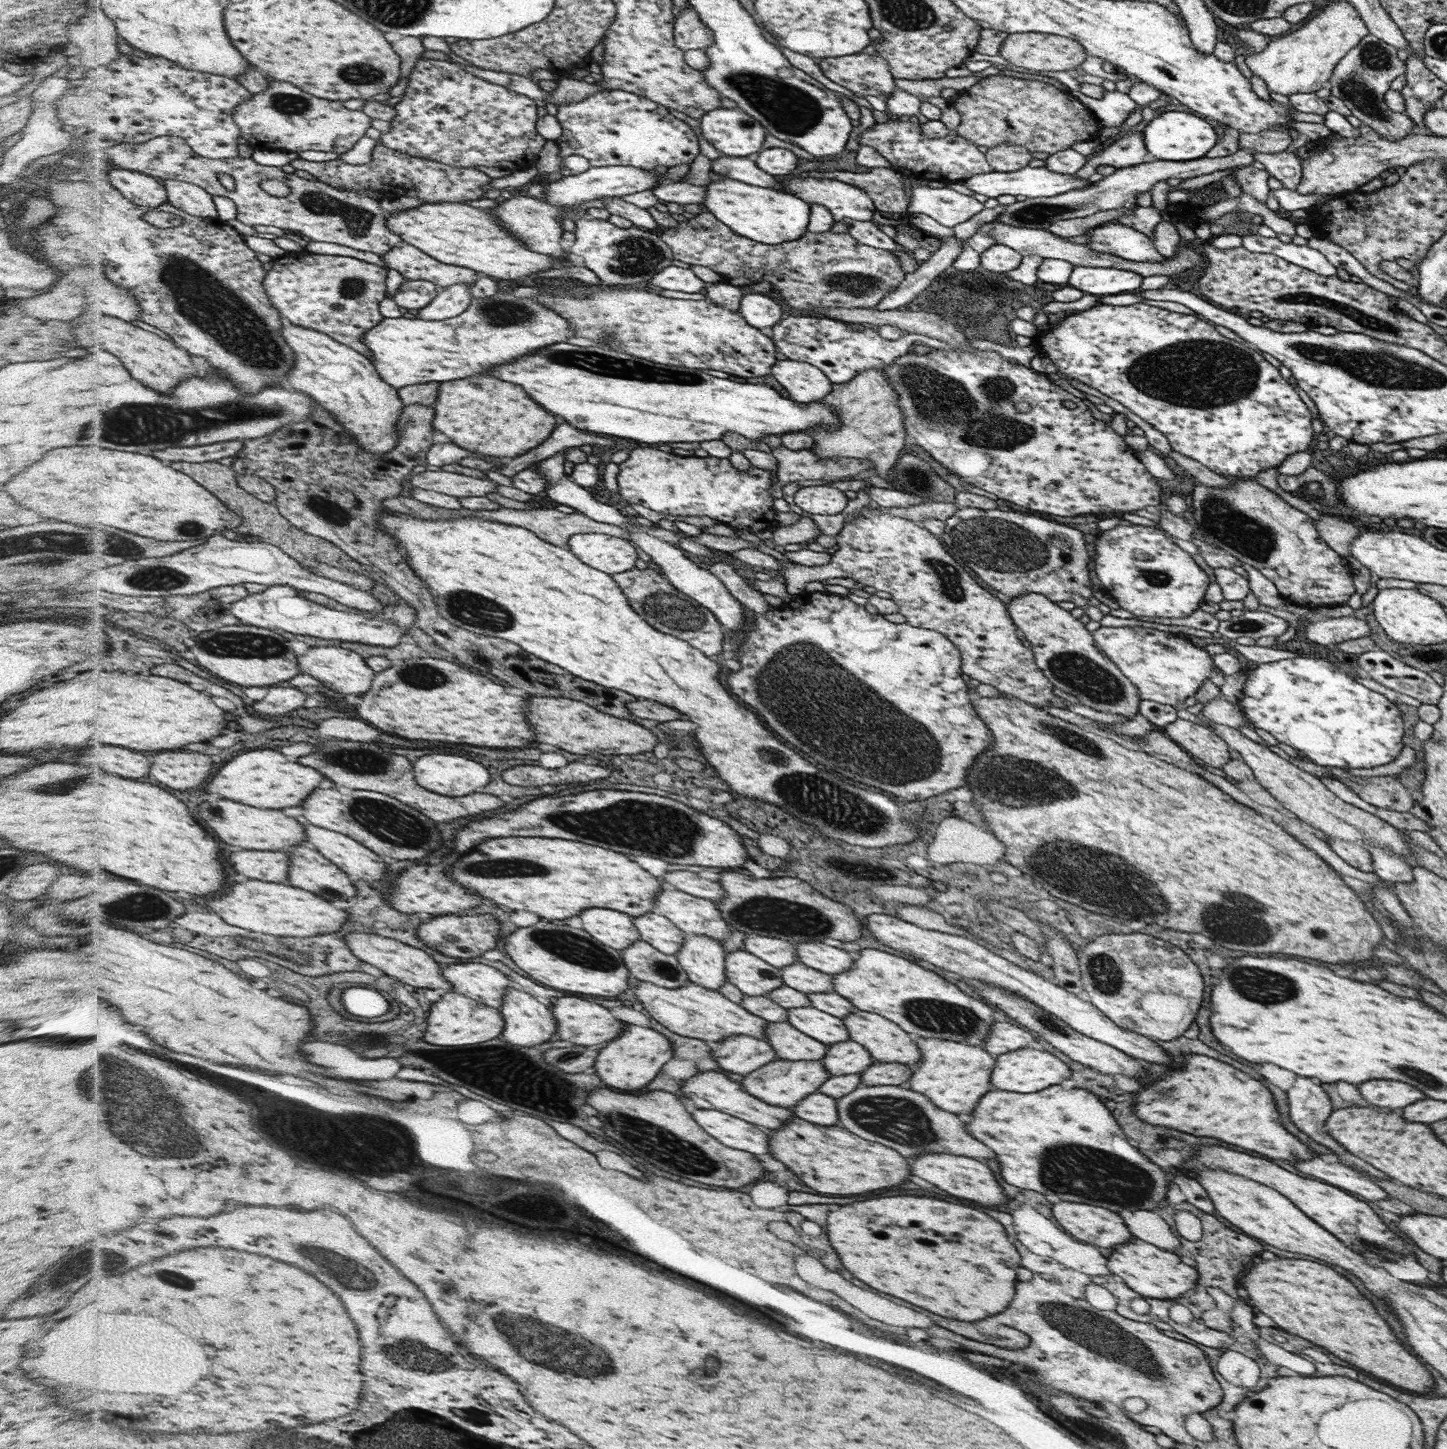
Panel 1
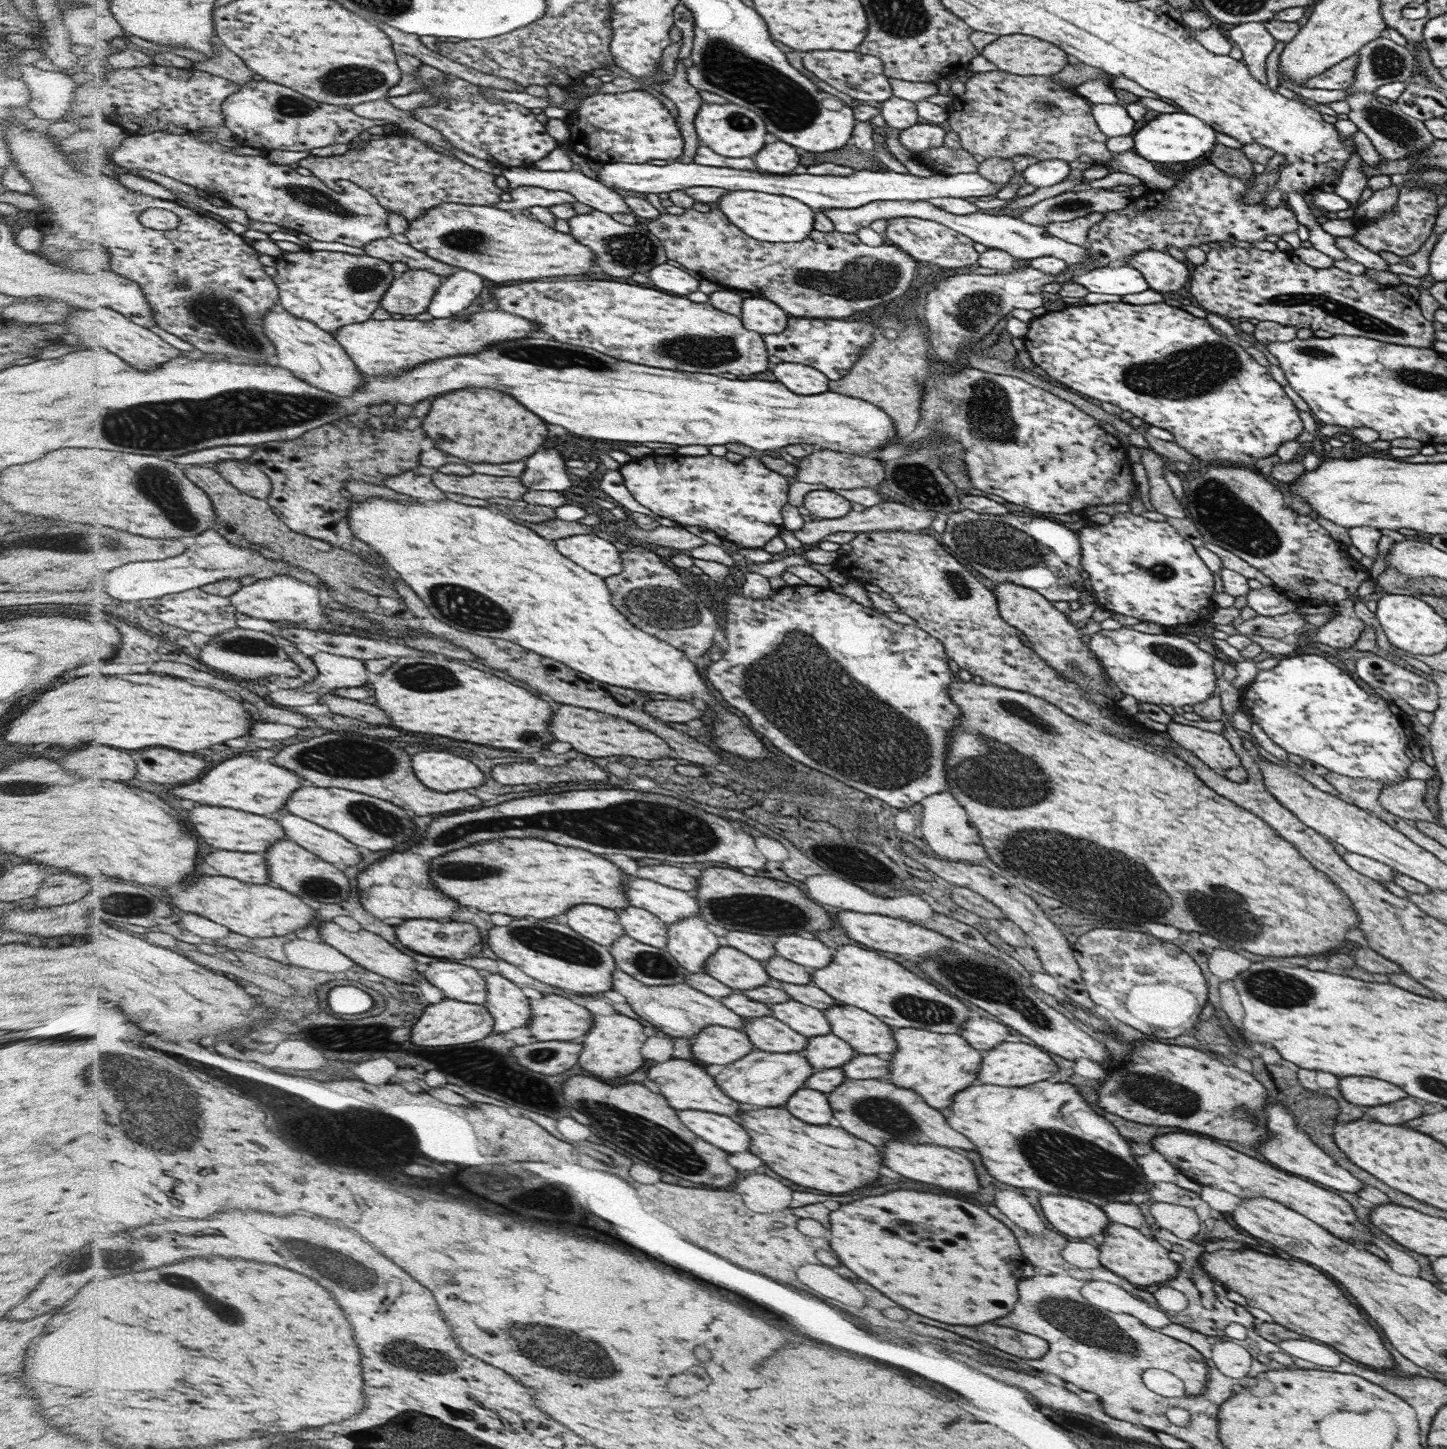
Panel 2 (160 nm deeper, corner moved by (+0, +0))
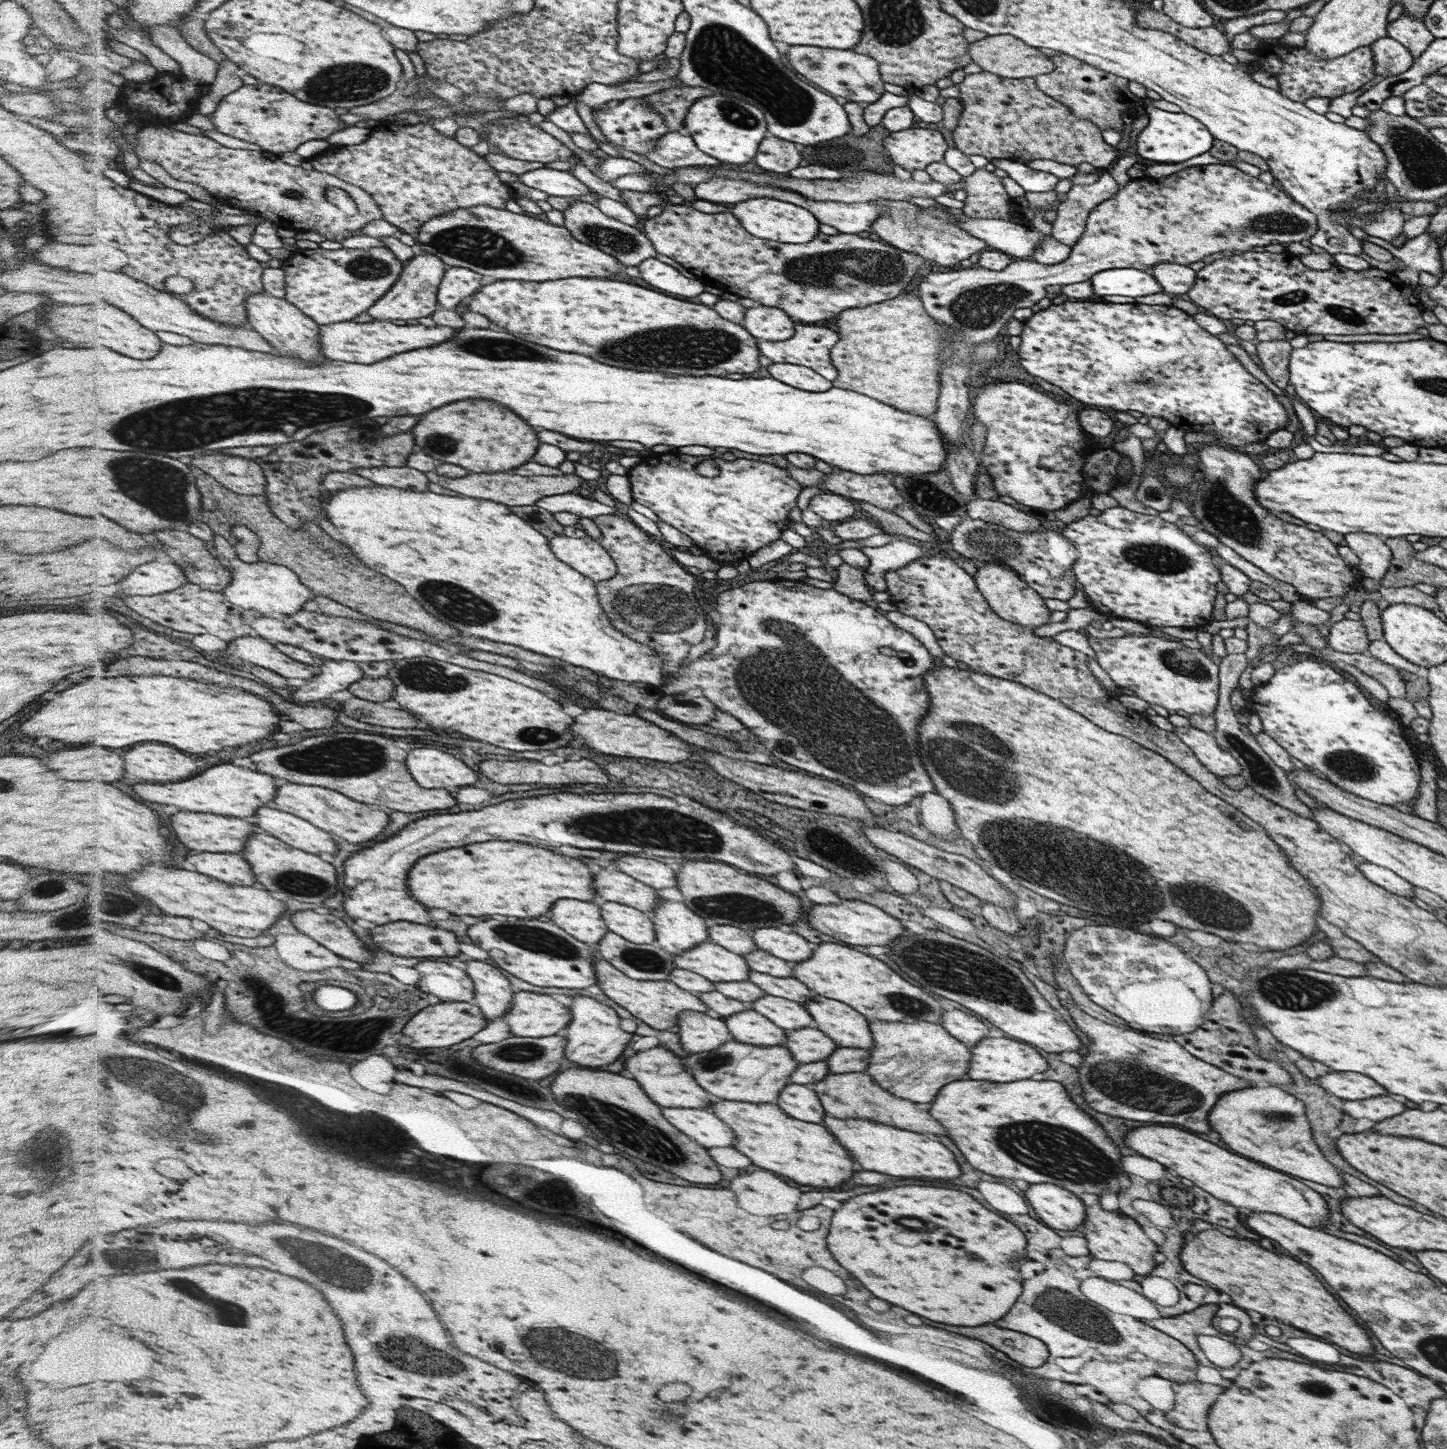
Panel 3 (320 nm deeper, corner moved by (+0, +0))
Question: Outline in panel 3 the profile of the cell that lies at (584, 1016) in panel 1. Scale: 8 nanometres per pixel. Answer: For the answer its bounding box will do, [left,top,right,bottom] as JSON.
[500,991,571,1038]

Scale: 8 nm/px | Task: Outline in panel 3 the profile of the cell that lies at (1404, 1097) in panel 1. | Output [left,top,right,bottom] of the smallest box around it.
[1317,1072,1388,1100]

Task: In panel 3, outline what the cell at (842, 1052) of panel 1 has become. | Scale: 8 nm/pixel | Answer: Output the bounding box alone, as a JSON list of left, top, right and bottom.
[785,1028,838,1063]

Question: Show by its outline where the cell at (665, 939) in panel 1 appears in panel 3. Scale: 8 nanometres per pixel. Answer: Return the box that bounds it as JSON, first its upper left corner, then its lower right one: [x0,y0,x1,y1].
[599,901,656,944]

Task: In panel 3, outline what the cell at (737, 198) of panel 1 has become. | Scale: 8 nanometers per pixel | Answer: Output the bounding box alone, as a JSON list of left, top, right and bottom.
[731,198,819,244]

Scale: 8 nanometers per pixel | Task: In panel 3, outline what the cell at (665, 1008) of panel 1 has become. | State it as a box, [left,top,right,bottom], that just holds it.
[594,955,712,1031]

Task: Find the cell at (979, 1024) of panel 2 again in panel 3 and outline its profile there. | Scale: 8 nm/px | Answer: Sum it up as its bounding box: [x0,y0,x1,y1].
[941,1010,990,1048]

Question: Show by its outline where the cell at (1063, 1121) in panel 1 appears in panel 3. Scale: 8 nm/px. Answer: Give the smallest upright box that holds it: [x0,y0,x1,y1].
[930,1079,1129,1195]

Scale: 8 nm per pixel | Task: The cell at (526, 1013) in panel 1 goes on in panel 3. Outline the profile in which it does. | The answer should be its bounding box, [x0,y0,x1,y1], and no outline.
[461,959,514,1021]

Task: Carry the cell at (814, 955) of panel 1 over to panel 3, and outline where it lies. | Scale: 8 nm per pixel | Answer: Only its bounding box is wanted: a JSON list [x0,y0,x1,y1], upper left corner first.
[750,928,814,963]

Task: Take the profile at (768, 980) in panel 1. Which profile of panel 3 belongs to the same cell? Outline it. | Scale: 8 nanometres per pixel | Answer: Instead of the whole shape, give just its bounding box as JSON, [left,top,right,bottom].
[673,940,750,982]

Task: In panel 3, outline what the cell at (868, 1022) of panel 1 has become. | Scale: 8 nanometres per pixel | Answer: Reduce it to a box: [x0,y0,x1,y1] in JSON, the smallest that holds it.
[802,994,874,1050]

